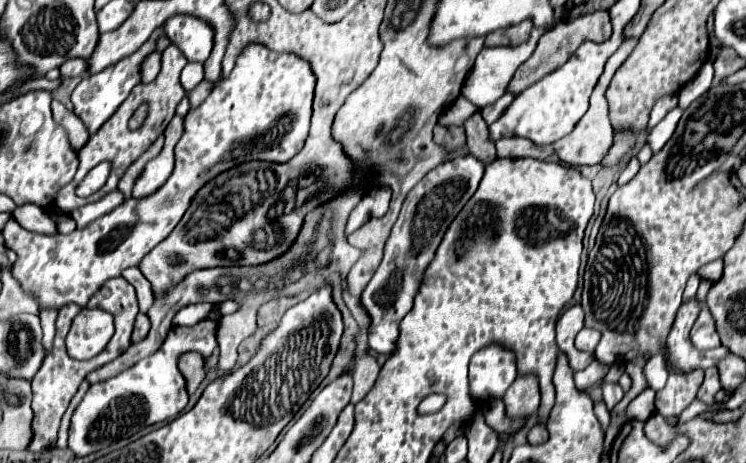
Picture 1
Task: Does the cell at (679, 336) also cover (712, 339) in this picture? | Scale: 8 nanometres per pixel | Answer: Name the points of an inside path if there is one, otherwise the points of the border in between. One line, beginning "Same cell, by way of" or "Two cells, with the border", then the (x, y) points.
Two cells, with the border (705, 304), (701, 313), (692, 323), (690, 331), (691, 344), (697, 350), (707, 353), (722, 345)

